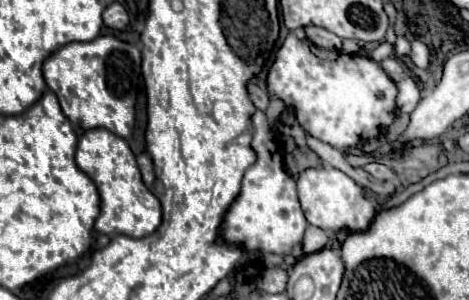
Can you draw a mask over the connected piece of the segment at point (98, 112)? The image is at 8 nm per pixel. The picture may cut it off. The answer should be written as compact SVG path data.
M99 35L85 43L67 43L45 59L43 79L57 95L65 117L75 127L83 131L105 127L123 139L131 135L137 85L141 81L141 51L135 45L125 43L115 35Z

